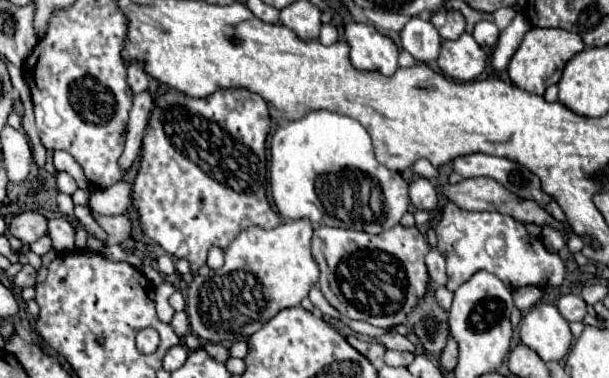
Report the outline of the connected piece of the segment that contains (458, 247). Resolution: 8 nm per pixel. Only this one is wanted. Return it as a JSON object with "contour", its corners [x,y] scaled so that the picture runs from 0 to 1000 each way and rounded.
{"contour":[[[732,532],[732,542],[722,553],[722,585],[713,601],[716,611],[716,632],[719,632],[719,664],[729,675],[732,685],[732,717],[736,717],[736,765],[749,770],[765,738],[772,738],[782,717],[798,712],[801,722],[811,722],[818,738],[824,738],[831,749],[834,765],[851,765],[860,754],[874,754],[874,759],[920,759],[926,743],[926,696],[913,669],[897,664],[897,653],[890,648],[890,638],[883,627],[874,627],[864,601],[844,579],[837,579],[834,569],[824,563],[801,563],[801,558],[765,558],[755,553],[745,532]]]}

